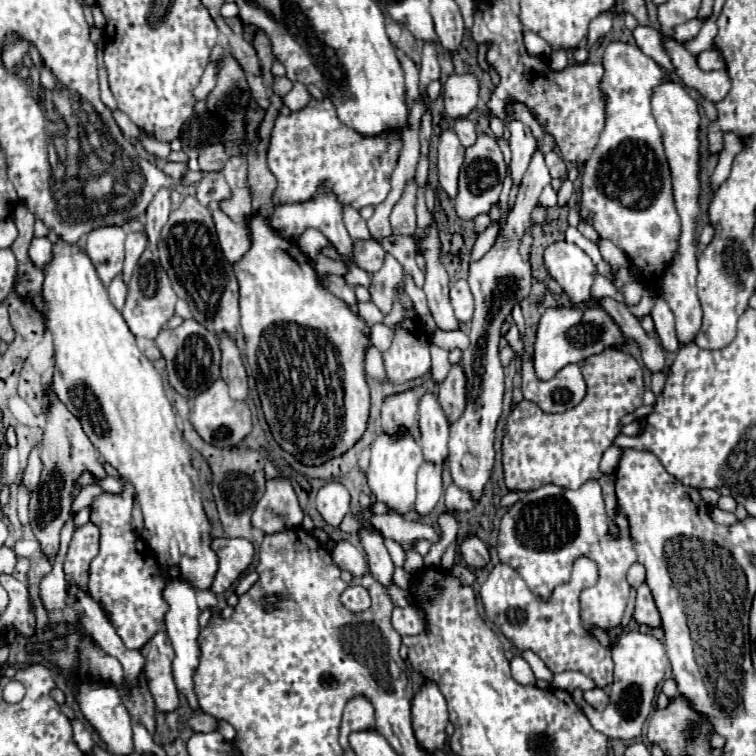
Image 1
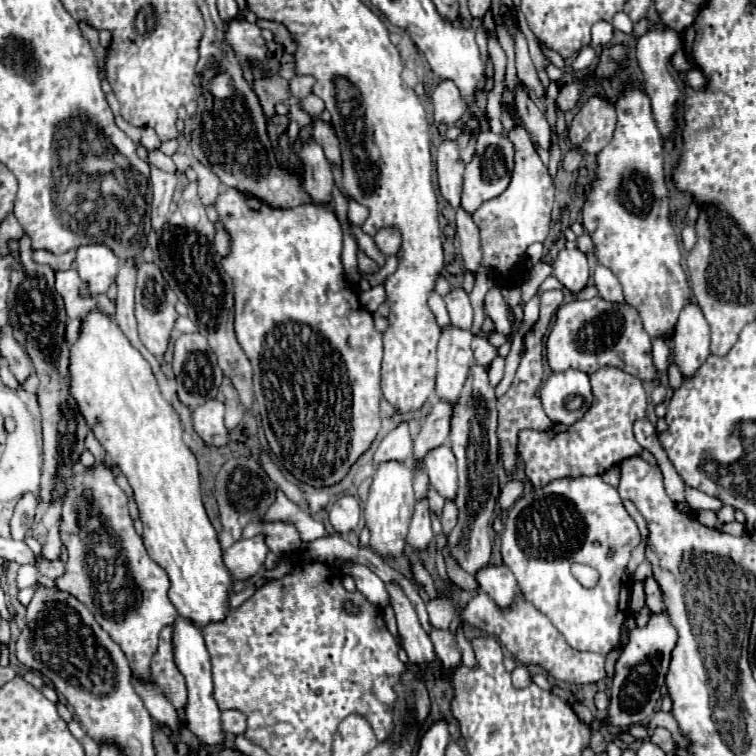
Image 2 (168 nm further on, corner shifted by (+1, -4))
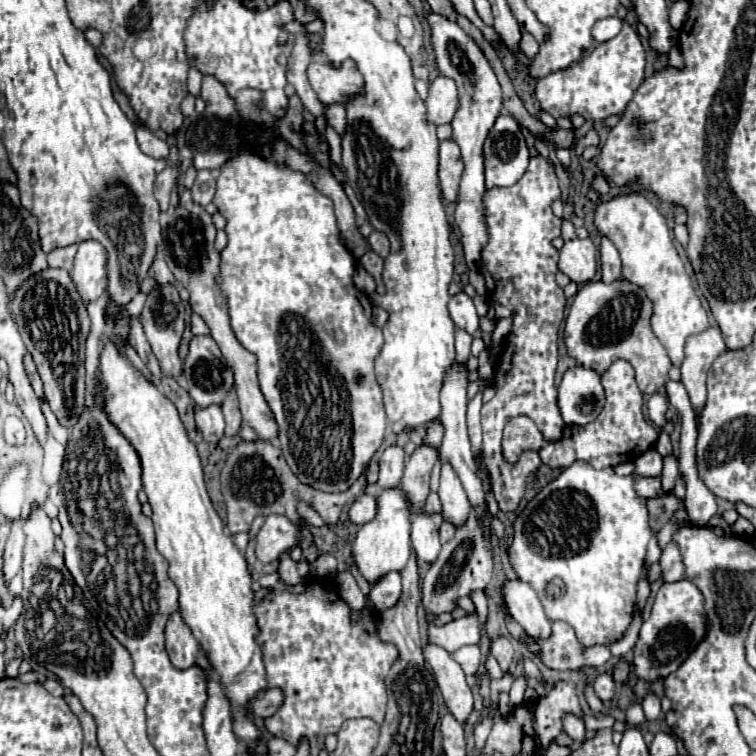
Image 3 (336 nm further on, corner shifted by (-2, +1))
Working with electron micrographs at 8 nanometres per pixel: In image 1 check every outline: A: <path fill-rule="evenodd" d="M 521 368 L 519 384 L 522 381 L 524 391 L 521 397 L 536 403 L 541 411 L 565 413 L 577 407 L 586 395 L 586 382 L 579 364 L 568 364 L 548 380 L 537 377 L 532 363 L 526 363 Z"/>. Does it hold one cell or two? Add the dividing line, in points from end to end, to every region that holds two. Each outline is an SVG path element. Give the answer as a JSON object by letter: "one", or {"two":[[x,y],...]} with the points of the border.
{"A":"one"}

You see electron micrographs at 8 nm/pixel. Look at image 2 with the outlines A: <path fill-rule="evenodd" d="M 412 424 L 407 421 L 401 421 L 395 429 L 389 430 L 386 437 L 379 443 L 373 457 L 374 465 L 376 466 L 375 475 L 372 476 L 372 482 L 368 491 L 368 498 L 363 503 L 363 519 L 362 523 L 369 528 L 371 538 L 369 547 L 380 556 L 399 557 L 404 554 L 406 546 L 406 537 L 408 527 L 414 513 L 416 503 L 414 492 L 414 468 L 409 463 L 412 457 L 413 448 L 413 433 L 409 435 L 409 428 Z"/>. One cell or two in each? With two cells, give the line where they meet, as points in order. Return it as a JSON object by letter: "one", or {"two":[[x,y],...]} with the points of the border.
{"A":{"two":[[408,462],[386,460],[376,466]]}}

